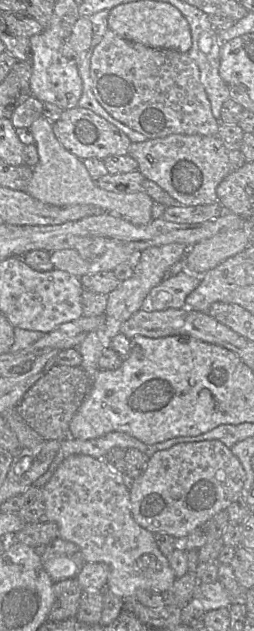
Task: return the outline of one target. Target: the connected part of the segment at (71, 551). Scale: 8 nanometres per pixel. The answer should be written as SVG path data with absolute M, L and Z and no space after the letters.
M61 538L48 544L40 557L54 583L74 578L86 563L76 544Z

